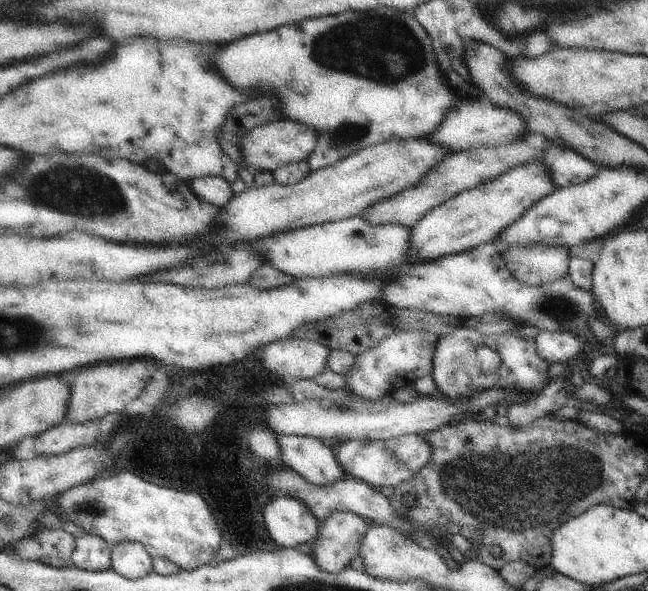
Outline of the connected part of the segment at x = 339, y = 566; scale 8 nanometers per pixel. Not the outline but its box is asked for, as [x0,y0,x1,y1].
[314,512,371,574]

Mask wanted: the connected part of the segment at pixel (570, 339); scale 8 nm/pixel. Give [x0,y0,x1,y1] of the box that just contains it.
[536,331,586,364]

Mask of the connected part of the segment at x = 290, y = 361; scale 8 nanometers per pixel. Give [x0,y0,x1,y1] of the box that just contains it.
[262,339,332,382]

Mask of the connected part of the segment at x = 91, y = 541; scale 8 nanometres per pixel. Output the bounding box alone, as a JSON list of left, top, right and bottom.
[70,533,113,571]

